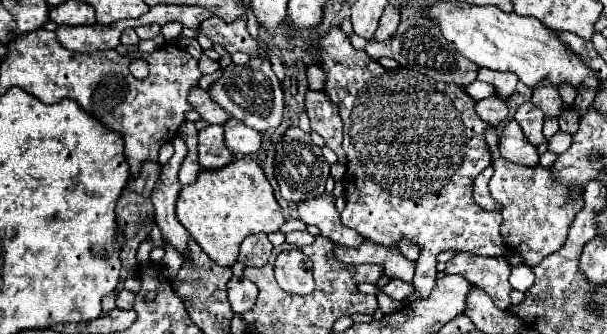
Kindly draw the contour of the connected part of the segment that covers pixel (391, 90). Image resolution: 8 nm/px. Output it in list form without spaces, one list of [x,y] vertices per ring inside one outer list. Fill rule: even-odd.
[[[330,27],[326,37],[316,41],[316,49],[320,53],[318,65],[326,73],[324,91],[330,101],[338,105],[340,119],[344,123],[344,151],[348,167],[344,175],[346,207],[342,211],[342,223],[358,231],[364,239],[382,245],[394,245],[406,237],[422,247],[412,281],[416,299],[426,299],[432,293],[436,283],[436,255],[442,251],[470,251],[482,257],[506,255],[500,237],[502,215],[498,211],[482,209],[472,199],[474,177],[492,163],[484,141],[488,123],[476,115],[476,101],[458,85],[438,83],[404,67],[384,69],[364,51],[354,49],[350,37],[340,27]]]

